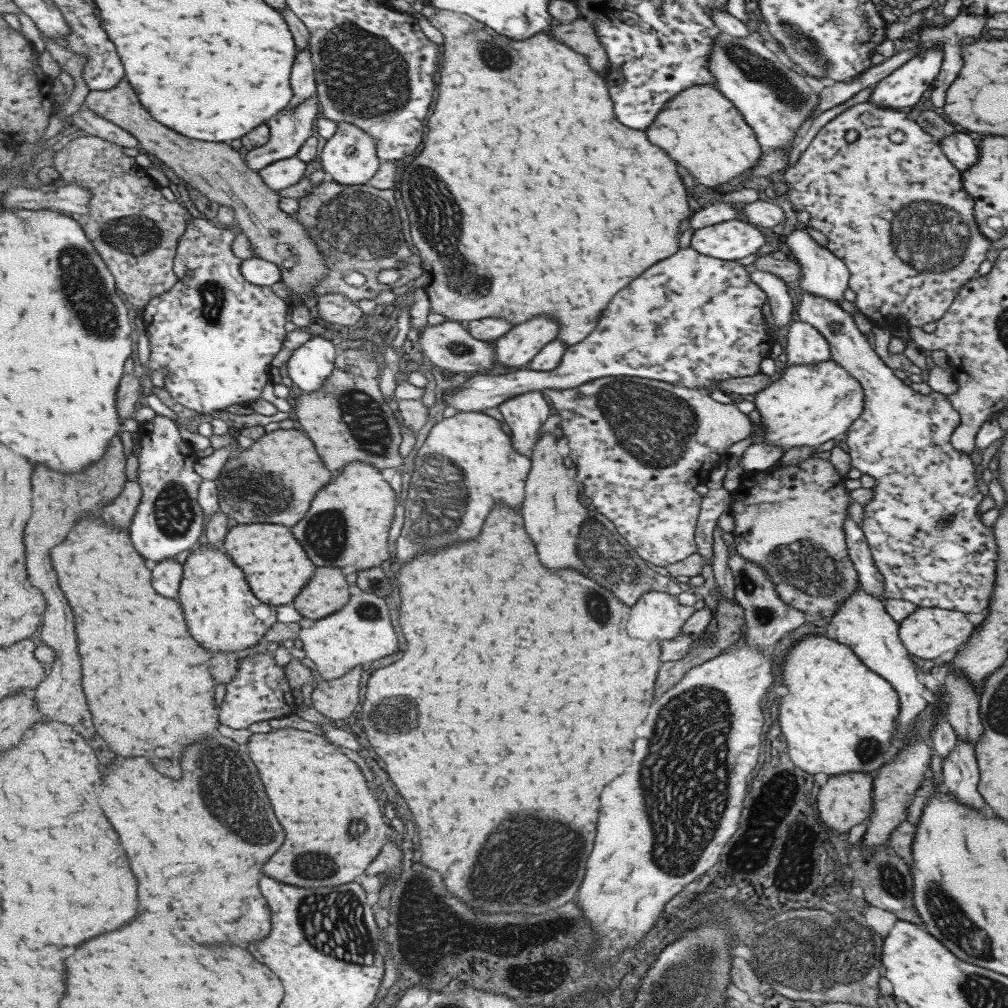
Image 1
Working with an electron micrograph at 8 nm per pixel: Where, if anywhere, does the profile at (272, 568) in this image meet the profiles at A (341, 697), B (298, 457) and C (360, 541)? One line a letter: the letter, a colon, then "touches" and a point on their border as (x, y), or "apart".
A: apart
B: touches (266, 523)
C: touches (304, 547)

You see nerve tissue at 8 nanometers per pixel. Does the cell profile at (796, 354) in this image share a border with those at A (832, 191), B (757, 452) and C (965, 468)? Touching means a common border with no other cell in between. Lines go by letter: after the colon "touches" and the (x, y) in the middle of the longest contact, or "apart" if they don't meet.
A: apart
B: apart
C: touches (820, 335)

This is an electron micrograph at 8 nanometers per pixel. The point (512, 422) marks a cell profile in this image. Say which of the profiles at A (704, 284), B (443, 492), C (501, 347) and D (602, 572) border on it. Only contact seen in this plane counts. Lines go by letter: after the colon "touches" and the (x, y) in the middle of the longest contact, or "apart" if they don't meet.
A: touches (517, 394)
B: touches (516, 450)
C: apart
D: touches (531, 447)

